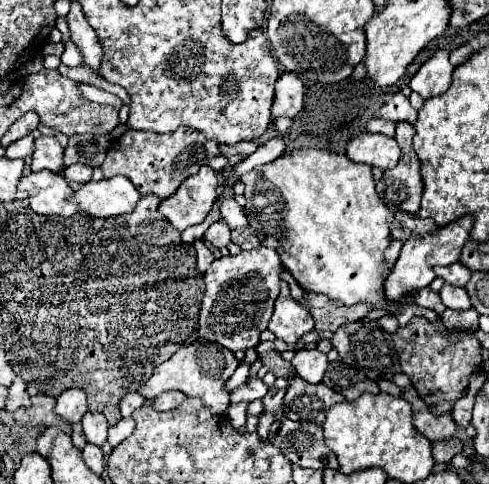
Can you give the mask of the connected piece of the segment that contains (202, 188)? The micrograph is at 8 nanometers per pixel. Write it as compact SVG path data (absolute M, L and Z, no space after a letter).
M203 165L195 175L187 177L181 183L175 195L159 205L159 211L173 223L173 227L185 231L187 227L197 225L207 217L217 197L217 187L217 173L211 167Z

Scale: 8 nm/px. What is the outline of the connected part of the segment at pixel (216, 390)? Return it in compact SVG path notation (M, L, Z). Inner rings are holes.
M193 343L179 349L171 359L163 361L147 379L147 383L139 387L139 393L145 399L155 399L163 391L177 389L177 391L183 391L187 397L199 397L203 405L211 409L211 413L221 415L229 407L229 395L223 391L223 385L231 377L231 373L237 369L237 365L239 361L229 349L223 349L221 345L215 345L215 343Z

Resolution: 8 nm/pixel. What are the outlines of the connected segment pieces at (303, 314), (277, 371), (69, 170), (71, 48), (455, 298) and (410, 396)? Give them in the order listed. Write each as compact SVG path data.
M285 281L281 283L281 293L275 301L275 311L267 329L275 333L275 337L283 339L287 345L297 343L297 339L313 331L311 313L291 297L289 285Z
M261 341L257 347L255 347L257 355L259 355L259 361L263 363L263 367L267 367L267 371L271 371L275 377L283 377L285 381L291 381L295 377L295 371L291 367L289 361L285 361L277 351L275 351L275 345L271 341Z
M79 163L69 165L69 167L63 169L67 181L79 181L79 183L87 183L87 181L91 179L91 171L93 171L91 167L87 167L87 165L79 165Z
M73 41L65 43L65 51L61 55L61 63L67 67L77 67L83 63L83 55L79 53L79 47Z
M443 285L443 289L439 291L441 295L441 301L445 307L449 309L469 309L471 303L469 303L469 295L463 287L453 287L453 285Z
M413 387L409 391L403 391L401 397L411 403L415 429L419 433L423 433L427 439L439 441L439 439L449 439L457 433L457 423L453 421L451 413L433 415L431 409L427 409L427 403L419 397L419 393L415 393Z

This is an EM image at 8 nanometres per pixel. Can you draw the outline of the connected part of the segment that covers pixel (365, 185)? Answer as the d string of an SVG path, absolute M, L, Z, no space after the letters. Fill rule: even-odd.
M305 149L281 155L279 159L245 173L241 181L245 183L245 215L249 219L249 227L259 237L261 245L279 253L283 267L295 277L303 291L327 295L343 305L365 303L371 305L371 309L385 309L387 317L397 313L399 305L391 305L391 301L383 297L383 279L389 273L385 251L393 241L393 213L383 205L375 191L369 165L353 163L345 155L325 149Z

